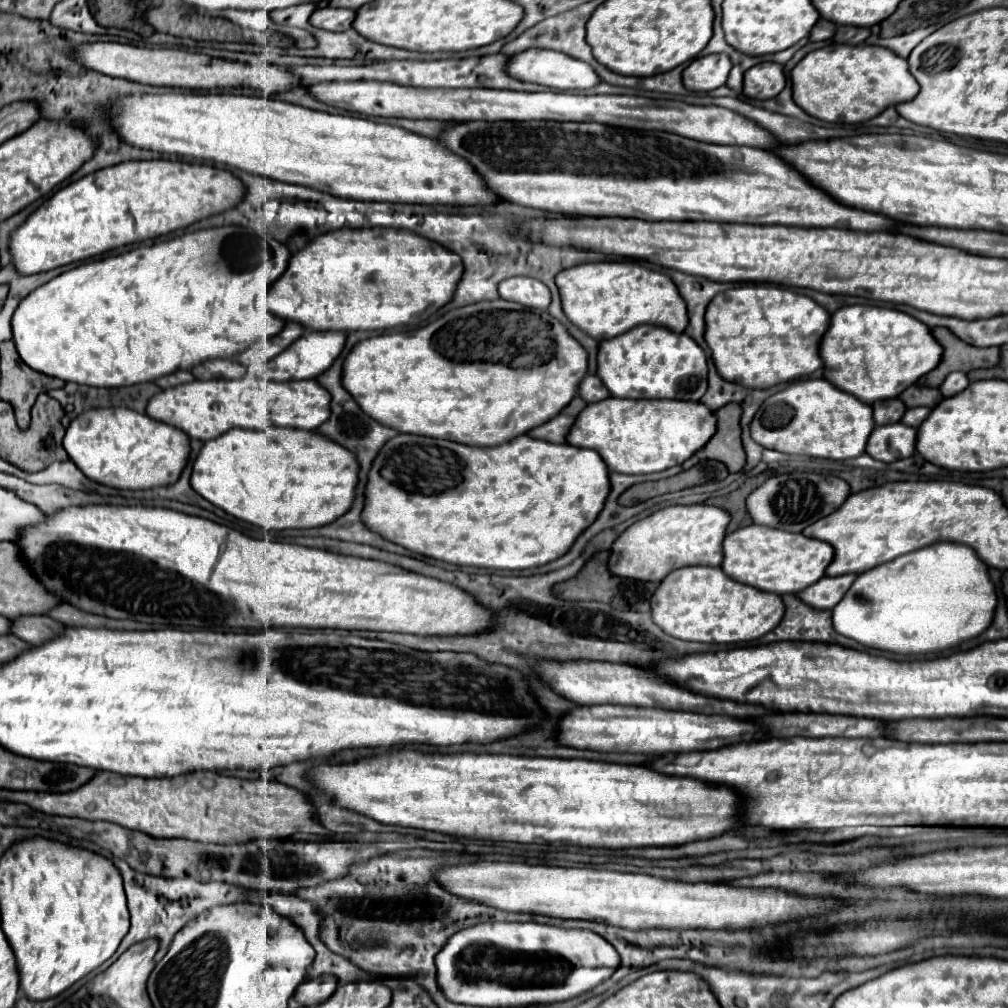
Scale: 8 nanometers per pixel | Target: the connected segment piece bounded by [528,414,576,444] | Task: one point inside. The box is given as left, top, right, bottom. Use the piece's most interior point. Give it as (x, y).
(557, 429)

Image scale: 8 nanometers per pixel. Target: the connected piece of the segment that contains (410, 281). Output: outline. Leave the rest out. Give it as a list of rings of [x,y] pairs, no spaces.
[[[382,226],[346,228],[328,232],[310,242],[306,250],[296,252],[290,258],[286,272],[268,288],[266,304],[276,316],[300,322],[310,330],[386,330],[410,324],[414,316],[430,306],[446,306],[452,300],[462,274],[464,264],[458,254],[412,230]]]

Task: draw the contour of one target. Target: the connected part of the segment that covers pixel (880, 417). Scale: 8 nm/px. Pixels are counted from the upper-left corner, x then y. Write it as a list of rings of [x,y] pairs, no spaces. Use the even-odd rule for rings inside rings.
[[[900,398],[894,400],[878,400],[872,404],[874,408],[874,422],[876,424],[890,424],[890,422],[898,422],[904,412],[906,412],[906,404]]]

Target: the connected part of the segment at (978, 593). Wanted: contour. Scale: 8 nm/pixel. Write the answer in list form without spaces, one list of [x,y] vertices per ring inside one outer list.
[[[936,542],[862,572],[844,598],[832,608],[832,622],[838,634],[852,638],[866,648],[894,654],[928,654],[956,648],[958,644],[980,636],[990,628],[996,604],[998,596],[988,576],[988,566],[976,552],[958,542]]]

